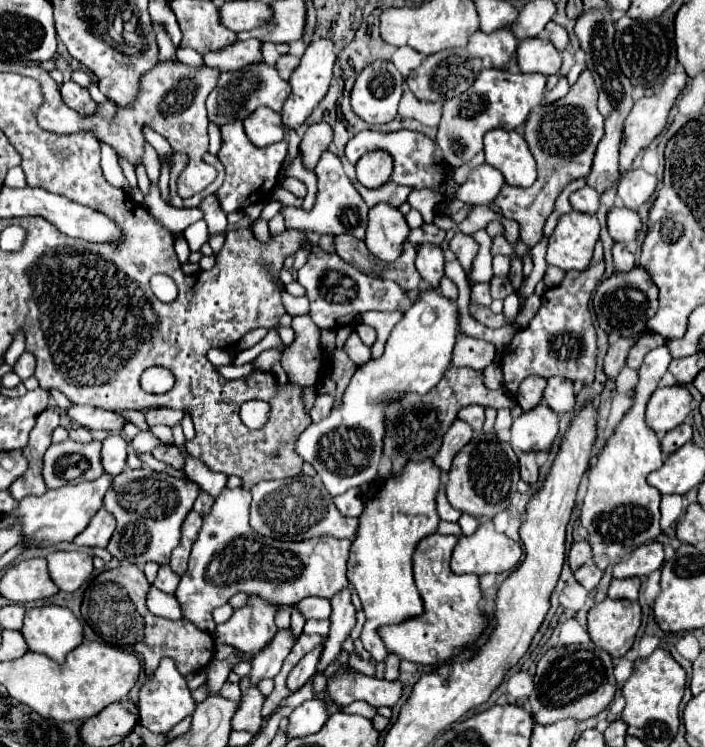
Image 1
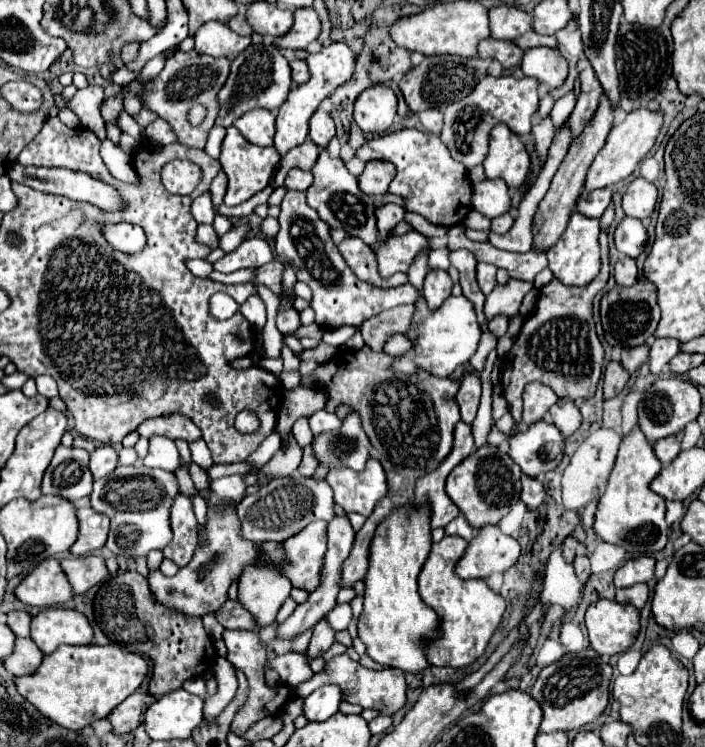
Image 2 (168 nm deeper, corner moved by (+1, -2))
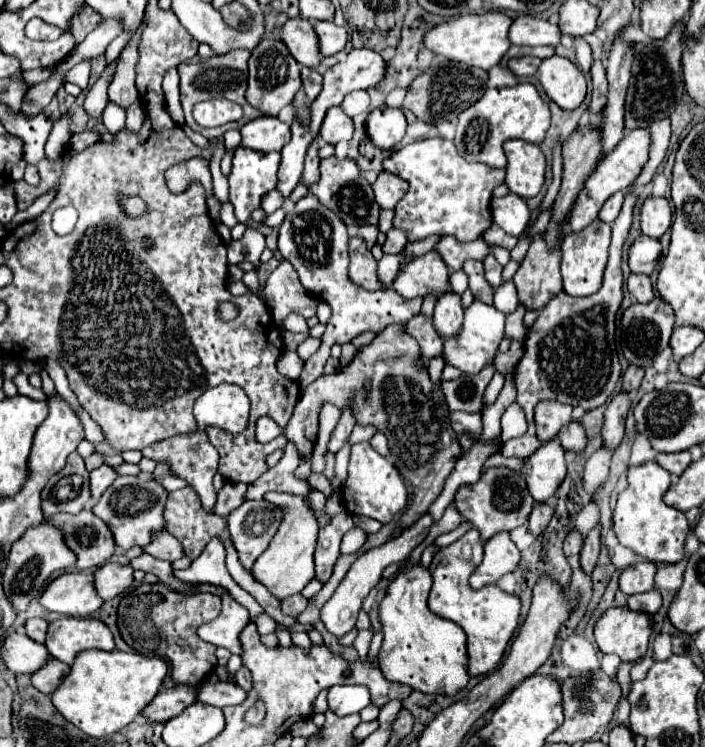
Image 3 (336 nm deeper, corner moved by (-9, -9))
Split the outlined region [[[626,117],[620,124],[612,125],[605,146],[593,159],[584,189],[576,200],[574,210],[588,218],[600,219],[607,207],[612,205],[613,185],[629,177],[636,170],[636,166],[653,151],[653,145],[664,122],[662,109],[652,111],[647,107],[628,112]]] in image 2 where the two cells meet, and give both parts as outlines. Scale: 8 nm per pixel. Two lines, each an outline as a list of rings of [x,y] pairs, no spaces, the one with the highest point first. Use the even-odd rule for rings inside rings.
[[[647,107],[637,108],[628,112],[626,117],[620,124],[612,125],[605,146],[593,159],[591,167],[589,167],[584,189],[591,191],[613,187],[619,181],[629,177],[636,170],[636,166],[647,157],[650,151],[653,151],[653,145],[664,122],[663,110],[652,111],[648,110]]]
[[[613,187],[600,188],[595,190],[582,189],[576,200],[574,210],[584,214],[588,218],[600,219],[607,207],[612,205]]]

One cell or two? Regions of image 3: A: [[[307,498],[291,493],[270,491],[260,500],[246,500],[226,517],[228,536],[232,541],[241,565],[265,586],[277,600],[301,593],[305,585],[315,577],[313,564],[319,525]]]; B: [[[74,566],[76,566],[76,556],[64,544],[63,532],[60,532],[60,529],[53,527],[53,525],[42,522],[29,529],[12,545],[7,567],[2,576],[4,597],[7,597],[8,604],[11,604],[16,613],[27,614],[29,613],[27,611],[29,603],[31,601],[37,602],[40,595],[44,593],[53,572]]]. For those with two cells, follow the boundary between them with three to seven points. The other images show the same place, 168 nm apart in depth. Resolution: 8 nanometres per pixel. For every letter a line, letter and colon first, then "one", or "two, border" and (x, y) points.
A: two, border (263, 498), (271, 502), (281, 512), (281, 520), (267, 547), (252, 564), (252, 573)
B: one

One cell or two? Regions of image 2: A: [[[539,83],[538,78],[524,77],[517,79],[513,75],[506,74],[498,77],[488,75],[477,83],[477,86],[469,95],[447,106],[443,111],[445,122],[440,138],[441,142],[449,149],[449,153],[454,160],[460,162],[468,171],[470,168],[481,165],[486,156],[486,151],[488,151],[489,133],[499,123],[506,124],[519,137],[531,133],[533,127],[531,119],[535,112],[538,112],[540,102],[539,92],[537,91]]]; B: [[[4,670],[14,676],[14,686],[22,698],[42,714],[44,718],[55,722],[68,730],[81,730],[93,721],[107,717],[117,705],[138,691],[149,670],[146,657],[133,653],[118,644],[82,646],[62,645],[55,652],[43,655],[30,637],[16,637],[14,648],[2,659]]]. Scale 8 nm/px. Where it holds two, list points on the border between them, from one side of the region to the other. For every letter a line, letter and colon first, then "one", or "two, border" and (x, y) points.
A: one
B: two, border (44, 655), (37, 667), (30, 673), (14, 677)

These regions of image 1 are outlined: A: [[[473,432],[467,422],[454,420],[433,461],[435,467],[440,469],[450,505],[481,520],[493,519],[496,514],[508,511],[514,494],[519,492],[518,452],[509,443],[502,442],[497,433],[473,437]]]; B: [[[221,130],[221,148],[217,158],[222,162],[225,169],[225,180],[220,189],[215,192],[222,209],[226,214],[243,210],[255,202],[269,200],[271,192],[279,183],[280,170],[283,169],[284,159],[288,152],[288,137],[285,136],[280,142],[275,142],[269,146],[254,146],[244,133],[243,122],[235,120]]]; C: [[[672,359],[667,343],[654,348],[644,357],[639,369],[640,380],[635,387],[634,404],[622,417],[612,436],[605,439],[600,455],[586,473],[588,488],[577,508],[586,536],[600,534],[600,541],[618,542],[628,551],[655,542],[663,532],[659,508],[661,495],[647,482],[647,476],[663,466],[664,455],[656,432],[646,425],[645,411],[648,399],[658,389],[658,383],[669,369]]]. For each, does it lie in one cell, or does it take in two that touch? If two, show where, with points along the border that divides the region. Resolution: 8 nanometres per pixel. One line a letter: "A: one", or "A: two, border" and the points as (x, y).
A: two, border (472, 436), (451, 461), (444, 482)
B: one
C: one

